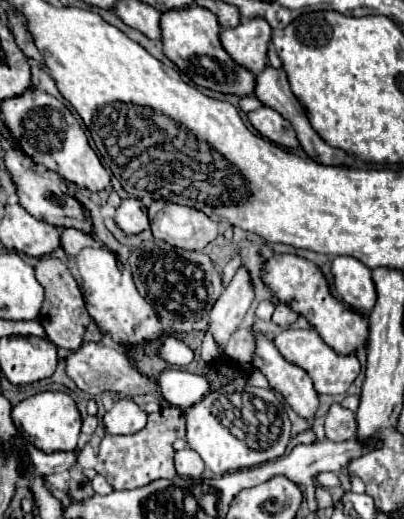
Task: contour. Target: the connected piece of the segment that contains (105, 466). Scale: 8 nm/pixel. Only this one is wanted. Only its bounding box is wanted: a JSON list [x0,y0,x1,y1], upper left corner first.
[96,407,186,489]

